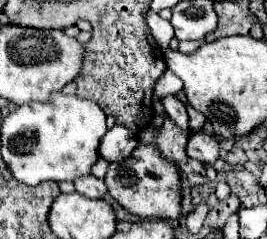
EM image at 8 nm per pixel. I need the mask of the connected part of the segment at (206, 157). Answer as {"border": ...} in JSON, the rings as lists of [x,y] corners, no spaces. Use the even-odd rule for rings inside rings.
{"border":[[[196,131],[190,135],[188,145],[186,145],[186,153],[192,159],[198,159],[206,165],[214,165],[214,161],[218,159],[218,151],[220,151],[220,143],[218,137],[206,131]]]}

